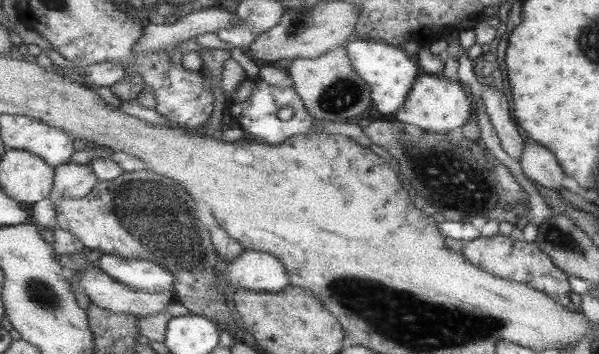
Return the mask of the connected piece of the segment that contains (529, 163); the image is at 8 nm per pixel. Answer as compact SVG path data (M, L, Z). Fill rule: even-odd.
M527 143L520 164L524 174L533 183L549 190L563 189L567 174L555 154L551 153L549 149L545 149L537 143Z

